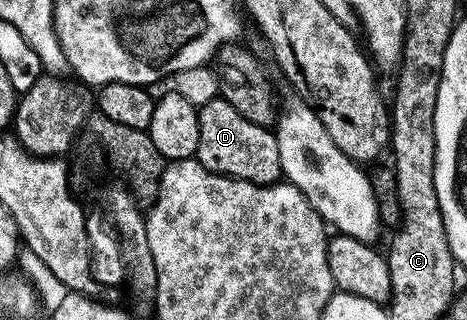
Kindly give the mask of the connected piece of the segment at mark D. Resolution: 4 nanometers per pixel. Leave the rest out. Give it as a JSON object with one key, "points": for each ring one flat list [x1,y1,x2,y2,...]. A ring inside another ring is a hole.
{"points":[[221,97,208,101,203,107,198,108,198,120,200,121,200,145,196,158,200,165,204,165,204,169,217,175,227,175,230,179,243,179,249,183,263,185,273,185,283,178,278,137,271,128,261,127,240,117,240,113,232,109,227,99]]}

